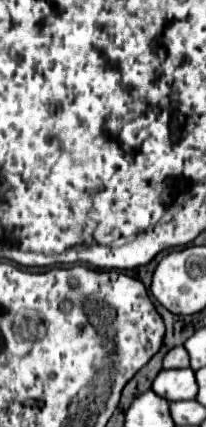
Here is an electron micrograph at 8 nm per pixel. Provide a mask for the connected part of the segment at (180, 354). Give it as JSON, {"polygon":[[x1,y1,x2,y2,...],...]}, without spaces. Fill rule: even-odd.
{"polygon":[[176,347,168,351,168,355,164,357,164,369,184,369,184,367,190,367,188,351,184,347]]}

